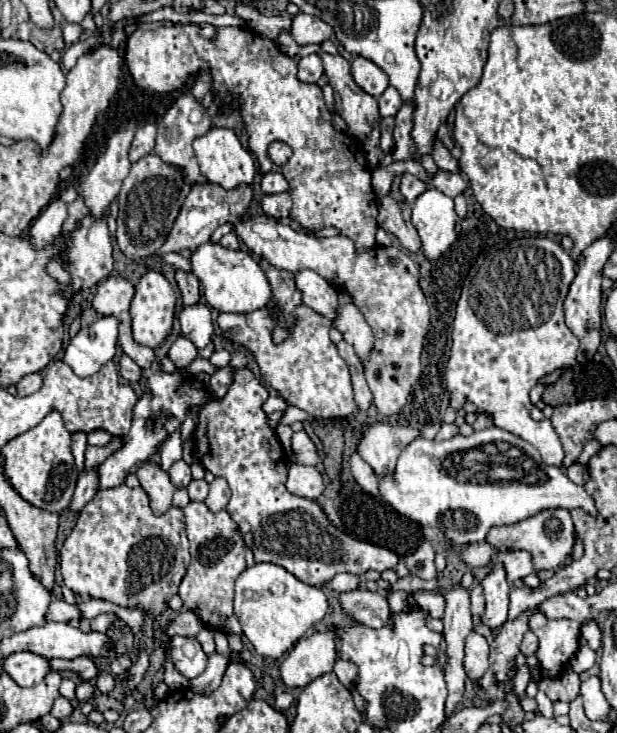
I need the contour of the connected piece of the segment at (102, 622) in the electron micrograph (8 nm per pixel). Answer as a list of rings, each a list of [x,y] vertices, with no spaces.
[[[106,613],[106,615],[98,615],[94,621],[90,621],[90,631],[100,631],[100,633],[106,633],[112,625],[112,621],[116,619],[114,613]]]

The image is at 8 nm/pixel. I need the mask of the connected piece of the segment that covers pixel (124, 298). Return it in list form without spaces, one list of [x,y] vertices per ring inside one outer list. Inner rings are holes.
[[[108,277],[104,279],[92,299],[92,307],[98,315],[114,315],[120,317],[130,309],[130,301],[134,297],[134,285],[128,283],[126,279],[114,279]]]

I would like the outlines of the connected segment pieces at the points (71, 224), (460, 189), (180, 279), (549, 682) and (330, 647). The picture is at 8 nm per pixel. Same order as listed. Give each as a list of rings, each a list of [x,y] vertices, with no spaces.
[[[78,197],[72,205],[68,205],[68,219],[64,221],[64,233],[68,233],[68,231],[72,231],[72,229],[76,229],[76,225],[78,225],[78,221],[82,219],[82,217],[86,217],[90,211],[88,211],[88,207],[84,205],[84,201]]]
[[[438,171],[436,177],[426,177],[426,183],[428,183],[430,187],[436,187],[438,191],[442,191],[444,195],[448,195],[448,197],[452,197],[452,199],[454,199],[456,195],[464,193],[466,187],[468,187],[468,183],[464,181],[462,175],[444,173],[444,171]]]
[[[176,269],[176,283],[182,291],[184,305],[192,305],[192,303],[200,301],[200,281],[198,281],[196,275],[186,273],[182,269]]]
[[[562,673],[556,679],[540,679],[538,687],[552,702],[570,703],[580,695],[580,677],[578,673]]]
[[[334,625],[322,633],[302,637],[280,663],[280,683],[294,689],[304,687],[316,677],[330,673],[336,663]]]

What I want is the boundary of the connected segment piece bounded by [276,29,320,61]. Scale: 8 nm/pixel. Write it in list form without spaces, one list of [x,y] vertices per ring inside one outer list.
[[[286,29],[280,31],[280,35],[278,35],[278,39],[276,39],[276,45],[280,47],[282,53],[286,53],[288,57],[292,57],[294,61],[298,61],[302,55],[320,53],[320,47],[318,47],[318,45],[304,45],[304,47],[296,45],[296,43],[292,41],[292,37],[290,37],[290,33],[288,33]]]

